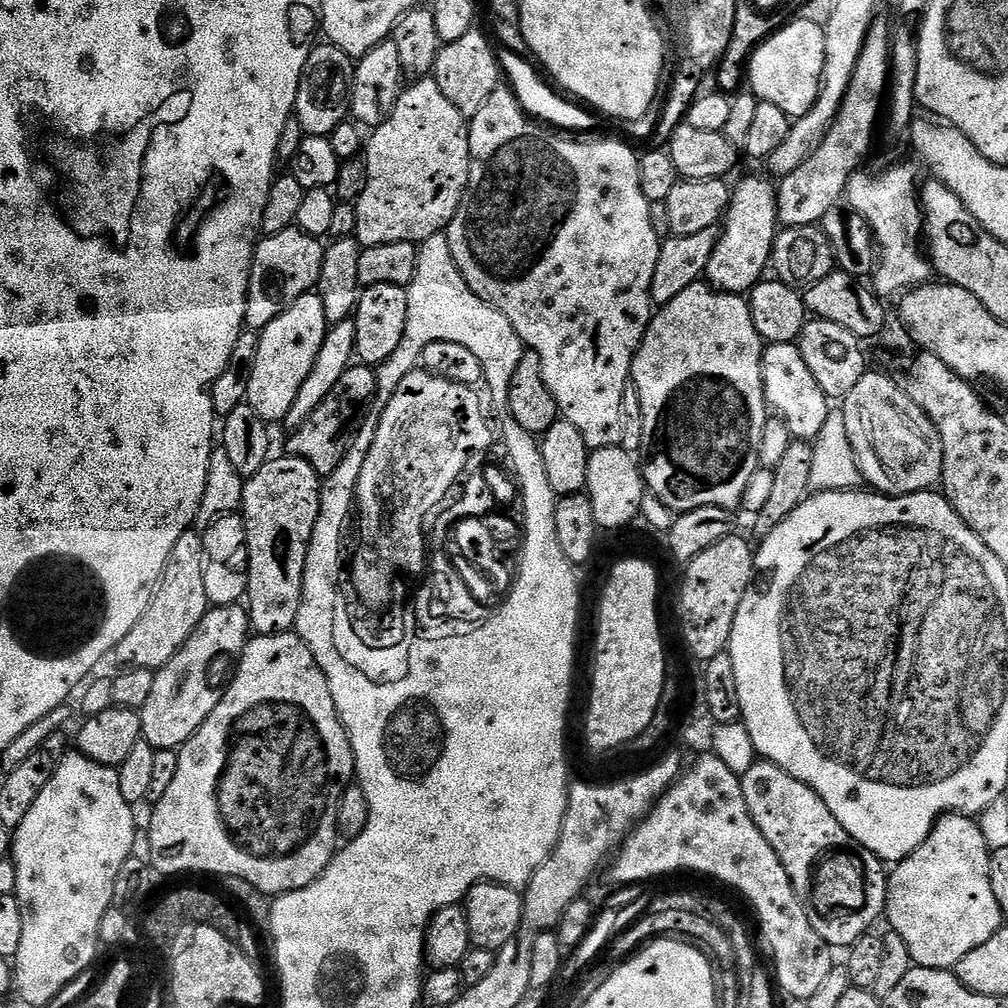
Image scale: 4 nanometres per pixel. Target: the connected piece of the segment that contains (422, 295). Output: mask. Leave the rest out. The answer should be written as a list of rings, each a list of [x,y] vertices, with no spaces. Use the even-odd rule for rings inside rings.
[[[447,235],[431,236],[429,240],[425,240],[419,245],[416,254],[416,273],[411,284],[407,285],[407,289],[408,321],[403,331],[402,342],[399,343],[399,347],[394,354],[384,364],[379,365],[376,370],[376,397],[373,400],[373,405],[375,408],[377,407],[376,410],[381,412],[387,408],[388,402],[390,402],[393,394],[397,392],[402,378],[406,377],[419,365],[421,352],[424,348],[430,343],[440,343],[442,341],[460,343],[470,350],[475,358],[478,358],[483,370],[483,383],[486,387],[488,386],[495,406],[500,410],[507,409],[508,394],[512,386],[514,370],[518,370],[518,362],[522,362],[526,345],[514,330],[514,326],[510,326],[506,314],[502,314],[494,306],[490,306],[485,300],[478,298],[478,294],[474,294],[474,290],[470,290],[466,278],[462,278],[462,274],[454,262]]]

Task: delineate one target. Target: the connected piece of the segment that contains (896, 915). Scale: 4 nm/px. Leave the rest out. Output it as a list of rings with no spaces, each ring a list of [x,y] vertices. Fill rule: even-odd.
[[[945,814],[936,821],[936,824],[926,838],[926,842],[922,842],[922,846],[918,846],[918,850],[914,850],[907,858],[899,861],[899,863],[893,867],[896,869],[891,869],[888,878],[888,903],[886,905],[887,927],[891,929],[891,931],[897,932],[902,938],[902,942],[906,942],[906,950],[910,950],[910,958],[915,967],[942,968],[945,970],[955,969],[956,964],[962,962],[962,958],[966,958],[966,954],[970,954],[970,950],[974,950],[977,946],[982,946],[982,942],[987,942],[990,938],[994,938],[996,931],[1005,927],[1006,918],[1002,914],[1002,910],[998,906],[998,898],[994,898],[994,890],[990,886],[991,857],[992,852],[988,847],[986,838],[982,834],[979,823],[977,823],[971,815]]]

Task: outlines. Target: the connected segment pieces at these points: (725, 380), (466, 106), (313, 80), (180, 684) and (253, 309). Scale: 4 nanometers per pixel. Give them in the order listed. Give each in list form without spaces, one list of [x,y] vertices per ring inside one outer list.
[[[707,282],[692,284],[678,298],[663,305],[653,315],[652,323],[649,324],[644,340],[640,344],[636,356],[632,359],[631,387],[634,389],[634,396],[640,399],[640,416],[644,419],[644,436],[648,439],[648,452],[652,455],[652,461],[643,465],[644,482],[647,489],[656,495],[661,502],[673,514],[698,510],[702,506],[718,506],[729,510],[736,510],[741,507],[744,499],[744,491],[751,475],[761,468],[760,447],[763,445],[763,431],[770,423],[770,409],[768,400],[764,397],[764,349],[765,341],[761,340],[758,330],[754,326],[752,311],[748,309],[747,299],[743,295],[730,292],[718,292]]]
[[[479,30],[462,34],[462,38],[444,44],[436,55],[434,79],[438,90],[446,94],[454,110],[458,110],[466,118],[474,117],[478,110],[482,110],[482,106],[486,106],[486,98],[490,98],[490,94],[501,87],[502,71],[497,49],[492,49],[491,42]]]
[[[327,42],[313,47],[302,74],[302,82],[296,99],[295,123],[300,123],[301,133],[310,136],[331,136],[338,125],[349,119],[344,107],[349,107],[350,97],[356,82],[357,65],[353,57]]]
[[[239,603],[227,607],[209,607],[202,622],[196,627],[196,633],[156,672],[154,686],[150,690],[150,698],[146,698],[146,706],[138,711],[142,722],[142,740],[154,750],[178,750],[191,736],[210,718],[214,706],[218,706],[221,698],[219,691],[212,689],[212,663],[219,656],[239,657],[244,651],[245,644],[250,639],[250,621],[247,611]]]
[[[291,226],[280,233],[265,235],[256,245],[252,266],[252,280],[248,284],[245,325],[252,330],[263,330],[278,314],[288,309],[292,301],[313,291],[320,283],[325,245],[317,237],[308,236]]]

